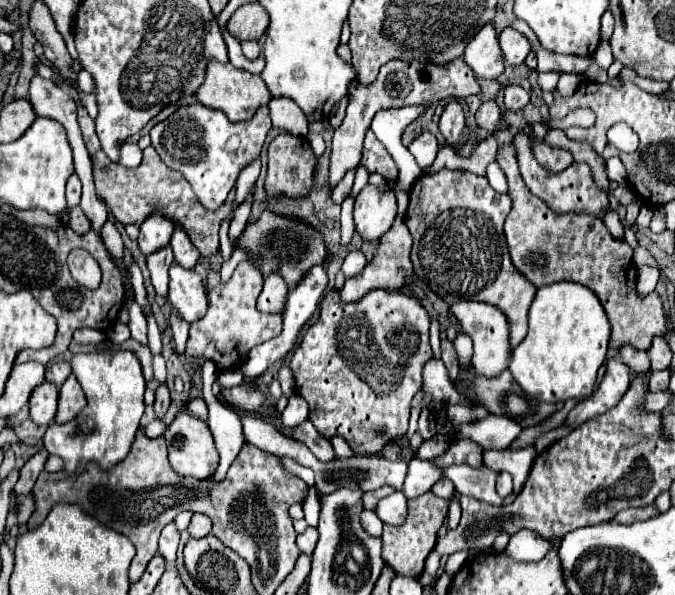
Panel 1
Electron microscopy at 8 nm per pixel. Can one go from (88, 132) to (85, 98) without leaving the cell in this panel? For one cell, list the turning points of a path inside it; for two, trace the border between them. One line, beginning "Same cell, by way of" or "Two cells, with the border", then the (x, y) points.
Two cells, with the border (80, 103), (87, 109), (89, 116), (93, 118), (93, 120), (95, 120)

